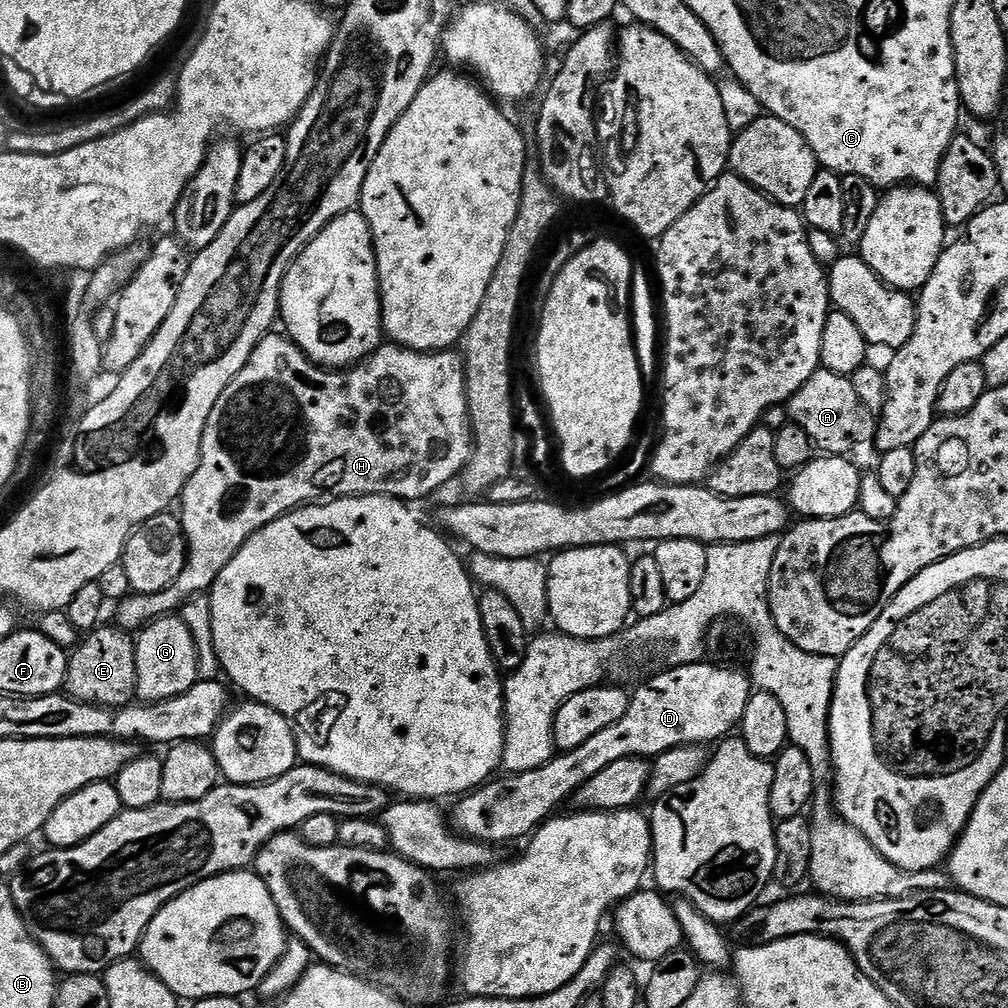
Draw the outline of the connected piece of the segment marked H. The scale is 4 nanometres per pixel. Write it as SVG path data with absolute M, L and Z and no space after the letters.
M269 334L261 338L256 349L250 354L246 366L238 370L238 374L222 390L222 398L214 402L214 410L210 410L210 418L206 422L206 430L202 434L202 450L200 451L200 465L198 470L190 478L190 482L184 484L184 493L178 501L178 515L180 525L184 531L184 537L188 543L188 561L182 566L182 574L166 586L158 594L129 594L119 601L115 623L120 629L129 634L139 633L141 628L153 624L163 616L179 613L180 607L194 594L207 593L214 586L218 574L226 570L226 566L242 550L242 546L258 530L262 530L270 522L274 522L279 516L284 516L309 502L316 502L325 492L325 497L339 498L341 496L390 496L405 502L420 500L431 492L439 490L443 484L448 484L452 479L463 473L468 465L468 459L472 456L474 437L472 434L472 420L468 417L468 381L464 379L463 359L452 360L452 352L415 352L404 348L400 344L391 342L381 343L372 355L367 356L359 364L353 364L351 368L343 370L329 370L321 365L313 364L307 356L301 352L300 347L293 344L287 335Z

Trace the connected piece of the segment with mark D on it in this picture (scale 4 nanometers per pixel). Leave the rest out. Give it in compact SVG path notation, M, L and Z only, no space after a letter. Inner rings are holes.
M701 662L699 664L677 664L669 667L667 670L661 670L645 679L644 684L637 692L631 693L628 709L626 714L622 714L622 718L618 718L618 722L614 722L610 726L606 726L606 730L601 730L598 734L594 734L594 738L588 739L587 742L582 742L582 746L578 746L574 750L569 752L560 752L559 754L552 757L550 762L546 762L546 766L538 766L538 770L530 770L529 772L513 772L511 774L501 775L501 780L497 778L489 779L487 782L480 785L479 788L467 793L463 798L455 801L456 809L450 812L450 823L461 836L469 836L472 840L481 840L483 844L491 844L493 846L501 846L500 844L508 844L511 840L520 840L523 838L531 837L532 833L544 823L545 820L549 819L557 811L556 808L564 799L571 797L579 788L586 782L590 782L590 778L594 778L594 774L598 774L598 770L606 770L606 766L611 766L614 762L622 762L623 760L631 760L633 758L655 758L661 756L663 752L669 752L675 748L681 748L687 744L699 744L701 746L711 745L711 740L720 742L729 735L728 732L739 725L742 714L746 710L746 702L752 697L754 691L754 685L747 675L744 676L736 668L719 668L716 664L708 664L709 662Z

